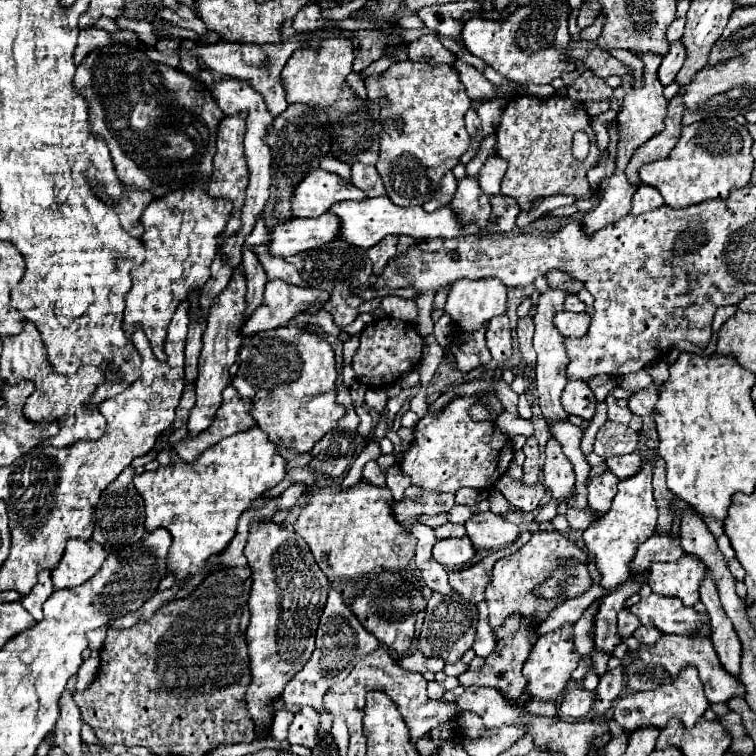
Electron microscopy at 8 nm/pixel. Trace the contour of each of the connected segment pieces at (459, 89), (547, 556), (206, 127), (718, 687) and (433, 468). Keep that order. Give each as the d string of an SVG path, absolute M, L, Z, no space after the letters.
M411 59L393 63L377 77L365 79L367 97L381 105L381 153L377 171L387 189L387 197L401 207L415 207L429 201L441 177L451 171L471 145L463 117L471 109L471 99L461 85L453 65L415 63Z
M535 531L529 543L525 543L519 551L515 551L509 557L499 559L493 567L491 583L485 589L485 601L489 607L489 625L499 627L503 619L511 613L519 613L529 619L539 619L541 623L559 603L563 603L565 599L545 599L545 597L535 595L535 589L543 585L547 577L553 575L561 559L577 559L581 563L587 563L589 557L585 555L585 551L581 551L575 543L567 541L557 531Z
M105 47L91 51L77 67L73 87L89 103L89 129L95 137L105 139L117 177L131 189L149 191L155 199L163 197L173 189L187 189L203 185L211 175L213 157L217 153L217 127L223 121L223 113L213 101L209 87L189 77L187 73L155 63L145 55L129 47Z
M663 635L655 645L641 645L637 659L625 669L627 683L633 691L647 691L667 683L673 683L683 667L695 667L699 679L705 687L705 697L709 703L727 703L731 697L743 697L745 685L721 665L709 637L685 637L685 635Z
M483 395L461 397L451 401L439 415L425 415L415 425L415 439L403 453L403 459L399 463L403 475L411 477L411 483L415 487L439 493L455 493L461 487L487 491L507 471L509 461L513 459L511 441L507 435L497 431L495 417L493 421L473 421L467 415L473 399L483 399L487 403L487 397Z

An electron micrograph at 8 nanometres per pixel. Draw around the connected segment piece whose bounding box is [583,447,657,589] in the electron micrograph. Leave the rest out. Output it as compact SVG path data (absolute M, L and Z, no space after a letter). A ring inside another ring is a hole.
M641 447L639 455L643 457L641 469L627 479L619 481L619 491L613 497L613 505L607 515L603 515L599 521L595 521L585 533L583 541L591 553L591 557L597 561L597 569L601 573L601 585L603 589L617 587L619 583L627 581L631 571L629 571L629 561L633 559L633 553L641 543L645 543L653 533L657 525L657 501L653 497L653 487L651 487L651 477L653 477L653 463L657 461L655 451Z

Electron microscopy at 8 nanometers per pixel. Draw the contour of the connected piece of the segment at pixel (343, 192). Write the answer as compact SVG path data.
M323 169L307 173L293 189L291 213L293 217L319 217L337 201L363 199L365 193L355 189L353 183L345 183L341 177Z

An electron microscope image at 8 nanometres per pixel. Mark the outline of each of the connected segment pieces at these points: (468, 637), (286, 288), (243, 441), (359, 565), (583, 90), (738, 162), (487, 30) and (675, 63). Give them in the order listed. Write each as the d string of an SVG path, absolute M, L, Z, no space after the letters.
M431 595L427 609L425 609L425 621L419 637L419 651L425 655L441 657L445 663L457 663L467 649L471 649L477 629L477 607L467 603L461 595Z
M281 279L267 281L263 303L249 315L241 327L241 335L255 335L289 323L291 317L305 311L315 301L325 301L323 291L289 285Z
M259 425L249 427L243 433L235 433L231 437L221 439L217 445L205 449L193 463L177 463L177 465L167 465L159 467L155 471L143 471L133 477L135 489L143 497L145 503L145 529L155 531L157 527L165 527L171 537L173 537L173 547L169 555L169 569L177 575L177 579L191 577L189 583L175 595L175 599L189 595L213 569L209 565L211 555L219 555L229 541L235 535L237 529L237 519L241 513L249 507L249 503L263 495L263 491L275 487L285 479L285 459L277 453L277 445L273 445L267 437L265 431Z
M357 483L351 489L321 487L297 517L293 529L309 545L321 571L333 579L357 579L373 569L401 571L415 555L415 537L393 519L393 495L387 487Z
M583 71L581 77L567 87L567 97L573 101L607 101L615 93L613 87L609 87L601 77L593 75L593 71Z
M705 119L685 125L679 143L667 159L643 165L641 183L655 187L673 209L685 209L705 199L725 199L733 187L745 187L751 179L753 139L735 119Z
M567 1L551 3L533 3L519 7L505 21L489 21L481 17L471 17L461 31L461 39L465 49L477 57L481 57L487 65L491 65L499 75L517 81L521 85L543 85L563 75L561 63L565 49L571 41L567 31Z
M681 41L671 43L671 49L669 49L669 53L663 57L663 63L661 63L661 67L659 67L659 81L661 81L663 85L673 83L675 75L677 75L679 69L683 67L683 61L685 61L685 47L681 45Z

